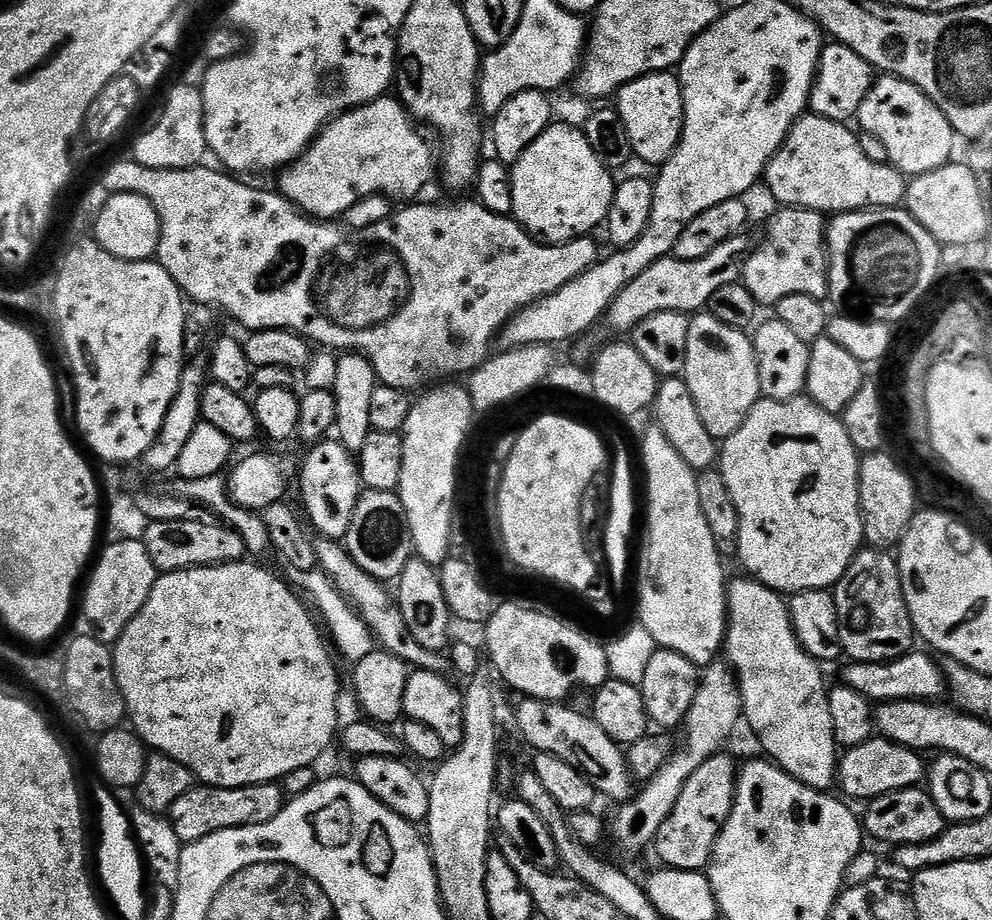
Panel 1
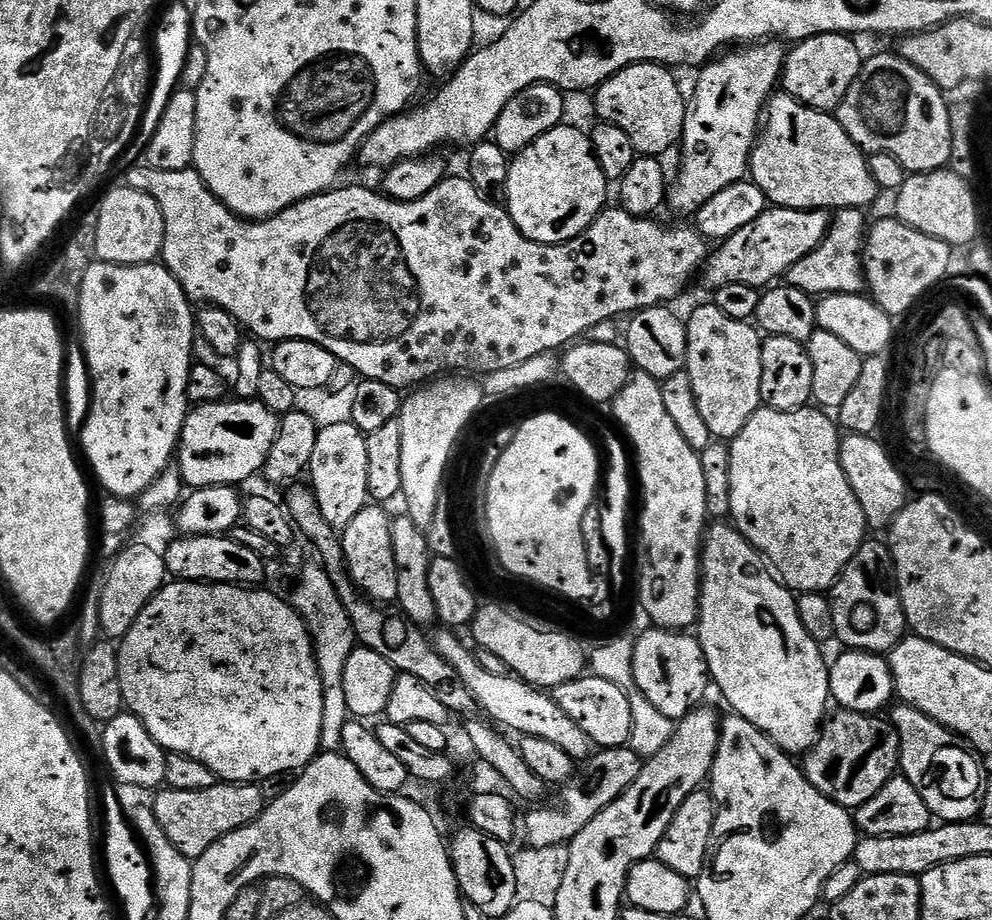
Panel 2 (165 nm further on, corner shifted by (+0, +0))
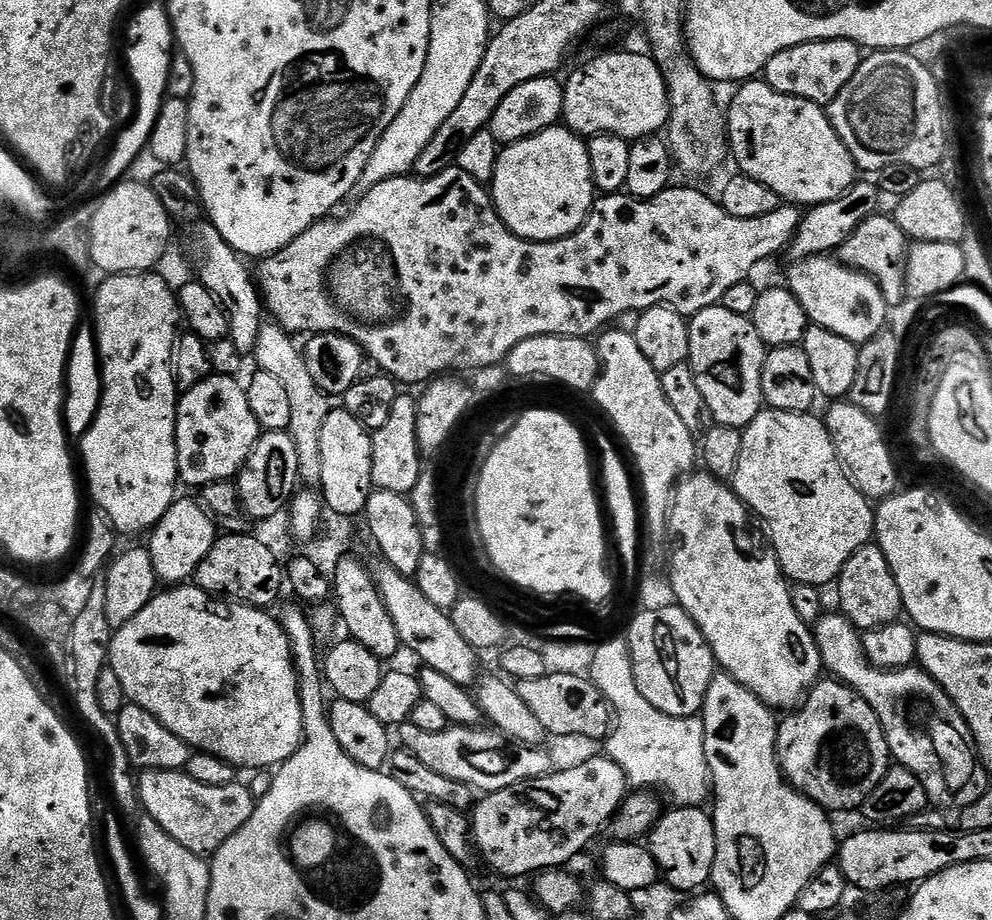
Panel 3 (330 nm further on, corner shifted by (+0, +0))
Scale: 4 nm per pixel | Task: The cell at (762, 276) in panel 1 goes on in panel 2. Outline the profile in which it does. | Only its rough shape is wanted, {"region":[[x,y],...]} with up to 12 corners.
{"region":[[841,208],[786,277],[813,298],[865,291],[863,208]]}

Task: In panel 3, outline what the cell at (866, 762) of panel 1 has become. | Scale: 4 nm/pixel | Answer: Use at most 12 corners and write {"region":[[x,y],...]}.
{"region":[[824,678],[776,729],[785,780],[832,814],[893,763],[853,688]]}

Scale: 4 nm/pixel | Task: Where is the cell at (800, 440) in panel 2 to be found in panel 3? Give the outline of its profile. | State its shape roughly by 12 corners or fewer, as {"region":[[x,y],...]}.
{"region":[[765,407],[730,484],[780,569],[833,583],[873,543],[819,415]]}

